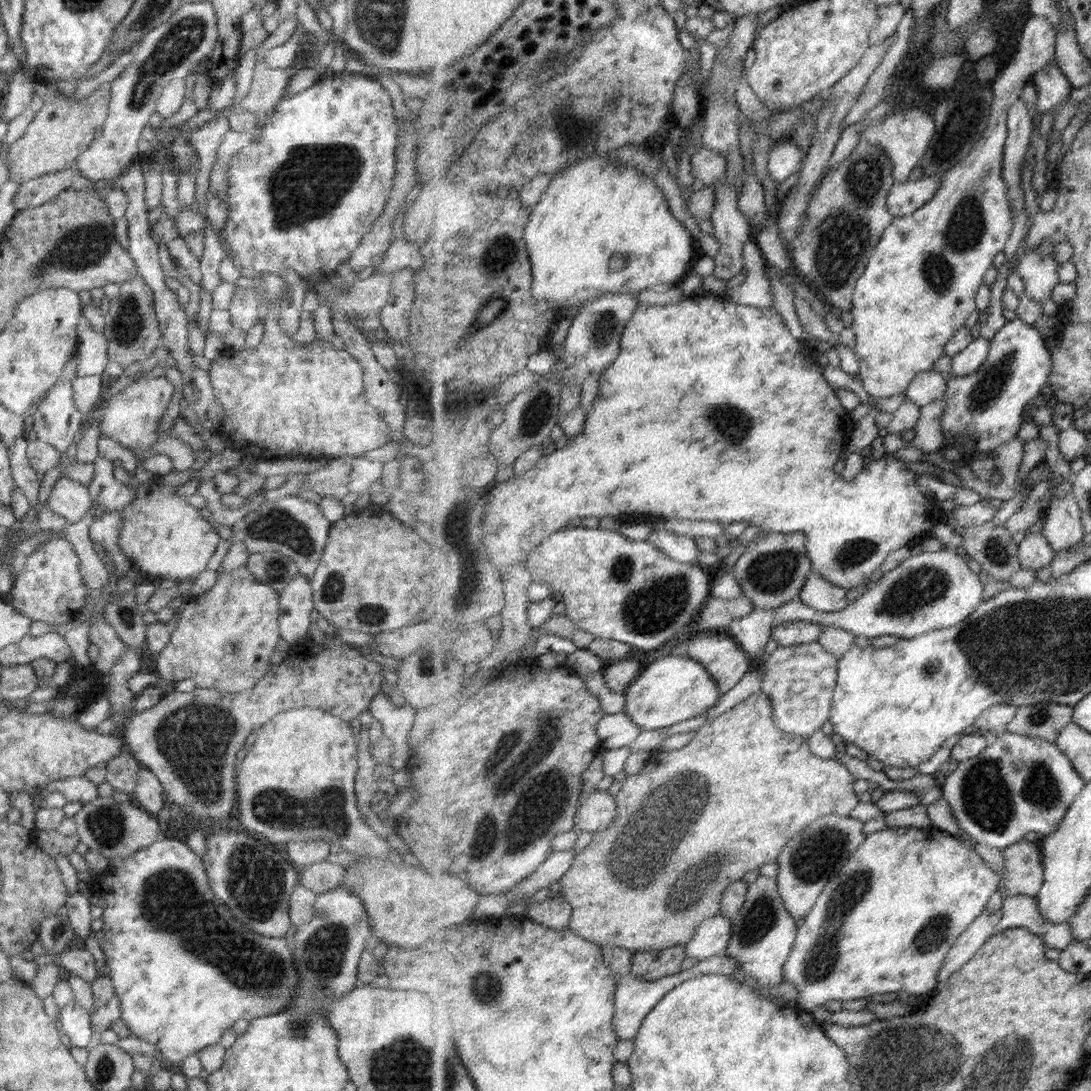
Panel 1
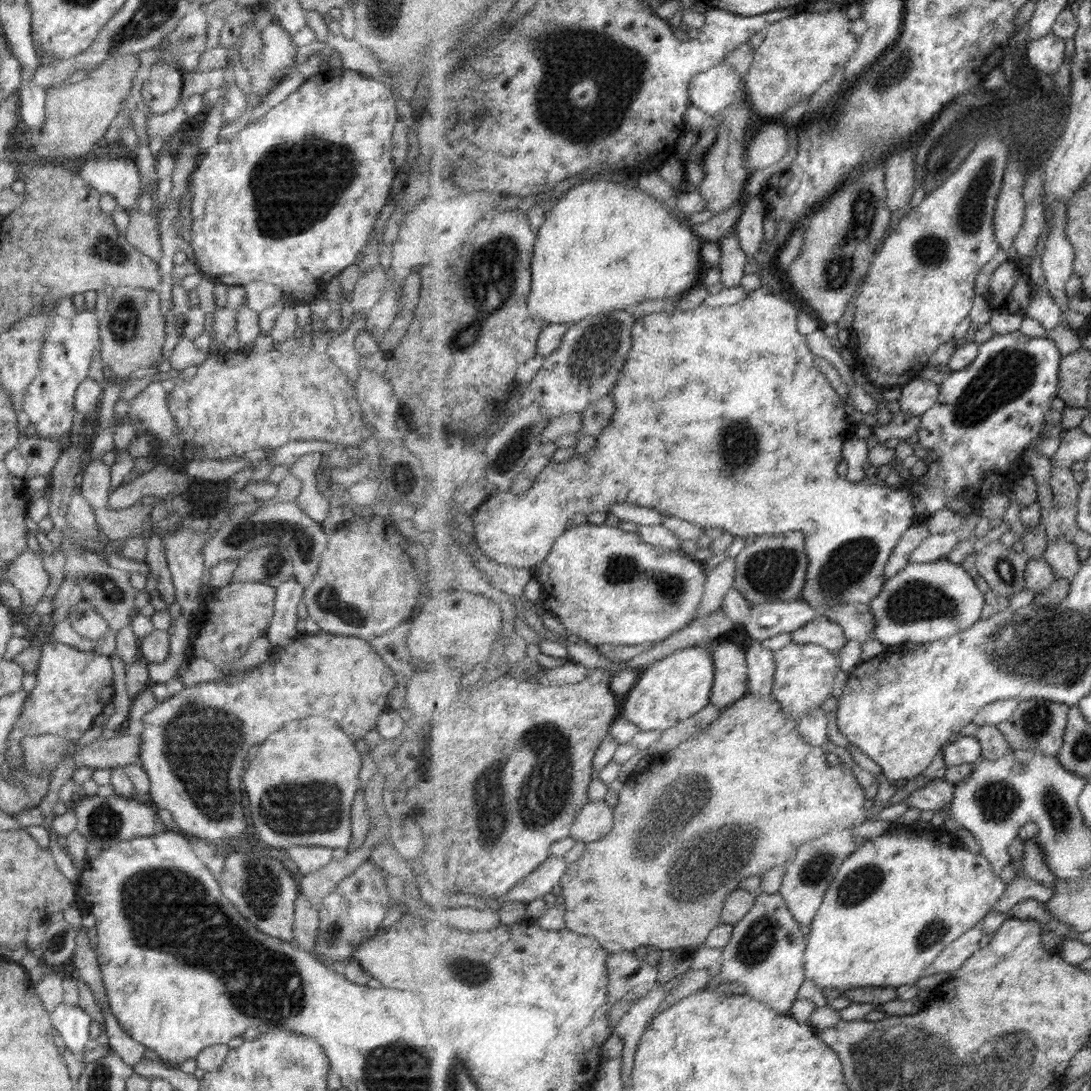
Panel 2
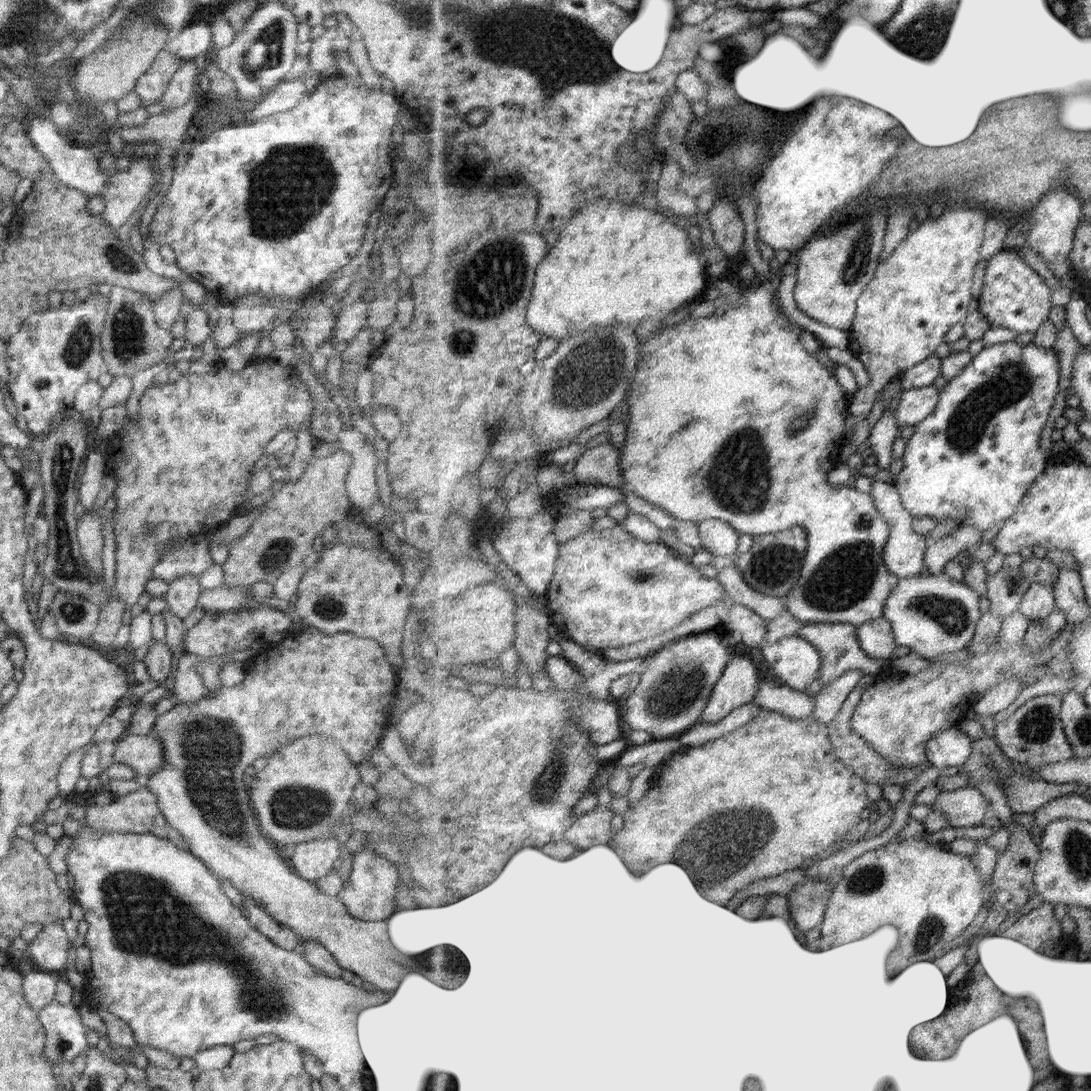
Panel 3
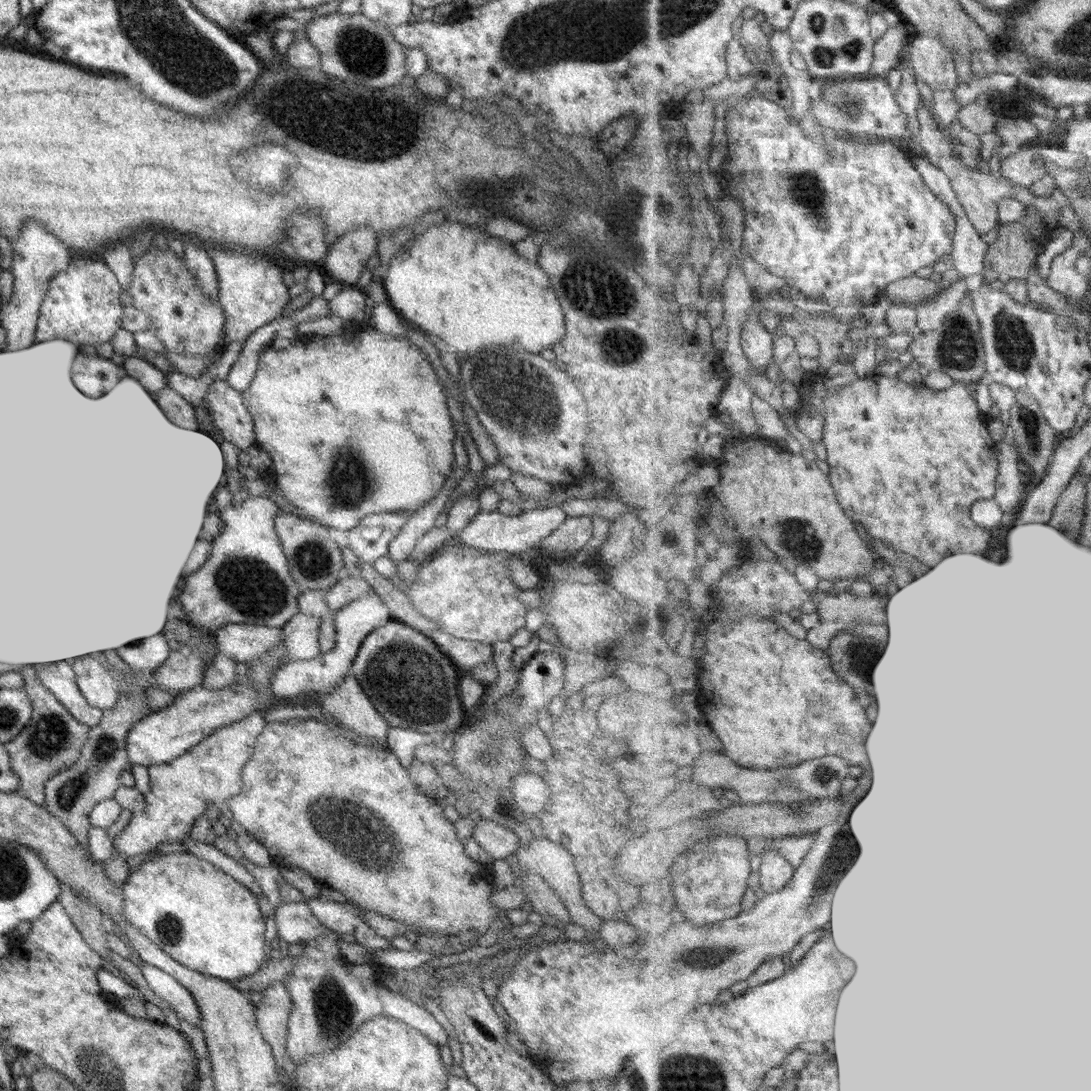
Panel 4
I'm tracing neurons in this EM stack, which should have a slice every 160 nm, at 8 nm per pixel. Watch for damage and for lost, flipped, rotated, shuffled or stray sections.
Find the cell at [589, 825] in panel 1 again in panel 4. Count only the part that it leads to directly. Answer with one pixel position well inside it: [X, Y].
[500, 844]

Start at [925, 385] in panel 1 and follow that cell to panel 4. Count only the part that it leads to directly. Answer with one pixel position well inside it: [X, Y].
[174, 408]

